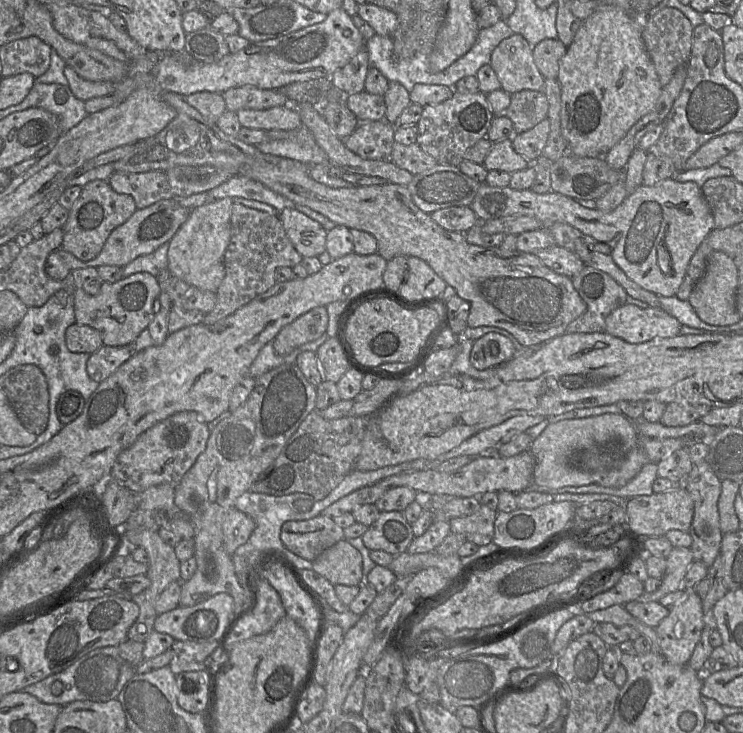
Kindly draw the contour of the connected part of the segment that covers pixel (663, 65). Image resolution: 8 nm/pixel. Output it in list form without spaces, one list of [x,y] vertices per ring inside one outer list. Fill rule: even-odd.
[[[666,6],[653,15],[642,29],[644,45],[662,87],[669,83],[680,65],[688,65],[693,28],[689,19],[680,10]]]

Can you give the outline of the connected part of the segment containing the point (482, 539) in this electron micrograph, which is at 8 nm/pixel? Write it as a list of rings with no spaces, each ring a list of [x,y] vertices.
[[[481,505],[478,512],[466,516],[450,519],[451,533],[462,534],[467,541],[478,547],[487,545],[493,540],[494,521],[497,510]]]

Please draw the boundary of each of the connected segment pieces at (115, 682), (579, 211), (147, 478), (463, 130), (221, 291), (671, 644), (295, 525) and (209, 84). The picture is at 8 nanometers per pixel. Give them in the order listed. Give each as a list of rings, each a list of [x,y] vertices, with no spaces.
[[[106,646],[88,652],[63,671],[25,687],[22,692],[35,696],[43,703],[62,707],[80,700],[107,702],[117,699],[122,688],[135,674],[134,666],[120,656],[118,646]]]
[[[672,177],[652,186],[640,185],[611,212],[589,209],[575,199],[549,191],[538,194],[531,189],[517,190],[481,183],[470,207],[480,221],[511,215],[528,215],[543,225],[569,224],[611,248],[610,256],[626,276],[657,296],[671,297],[684,279],[690,259],[714,229],[711,210],[700,186],[693,181],[679,182]]]
[[[196,412],[176,413],[146,430],[130,447],[121,451],[111,469],[111,477],[134,494],[164,483],[176,486],[205,450],[210,432],[208,423],[202,421],[202,417]]]
[[[455,91],[449,99],[423,107],[421,118],[416,124],[416,143],[438,163],[459,166],[467,150],[487,137],[494,117],[486,94],[481,91],[470,94]]]
[[[234,202],[230,224],[230,242],[224,253],[225,276],[216,291],[215,307],[205,314],[203,325],[212,325],[233,314],[277,283],[275,272],[278,268],[292,268],[303,259],[289,240],[277,215]]]
[[[693,589],[684,594],[669,609],[669,614],[655,627],[665,659],[674,665],[687,665],[705,626],[702,599]]]
[[[321,514],[309,520],[286,521],[280,533],[288,550],[310,562],[344,537],[342,527]]]
[[[339,7],[327,14],[323,22],[275,39],[251,43],[246,49],[229,53],[215,63],[194,62],[193,64],[185,64],[171,54],[164,53],[153,69],[153,74],[164,90],[178,93],[181,96],[203,91],[224,93],[230,88],[245,85],[252,85],[259,89],[280,90],[293,82],[305,82],[324,77],[331,77],[332,79],[333,73],[344,67],[365,44],[366,40],[354,25],[352,17],[342,7]]]

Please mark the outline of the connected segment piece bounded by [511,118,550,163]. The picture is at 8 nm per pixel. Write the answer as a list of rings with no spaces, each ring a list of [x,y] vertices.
[[[545,118],[533,128],[513,135],[515,151],[534,163],[543,153],[550,131],[550,120]]]

